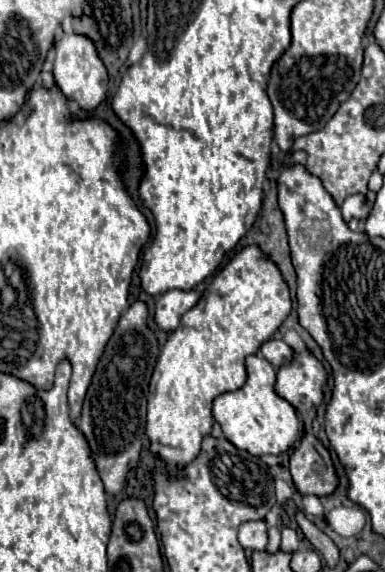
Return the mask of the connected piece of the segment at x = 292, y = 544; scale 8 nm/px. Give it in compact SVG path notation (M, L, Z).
M284 526L282 528L282 544L280 544L280 548L286 550L286 552L296 552L300 546L302 546L302 542L300 542L296 530Z

